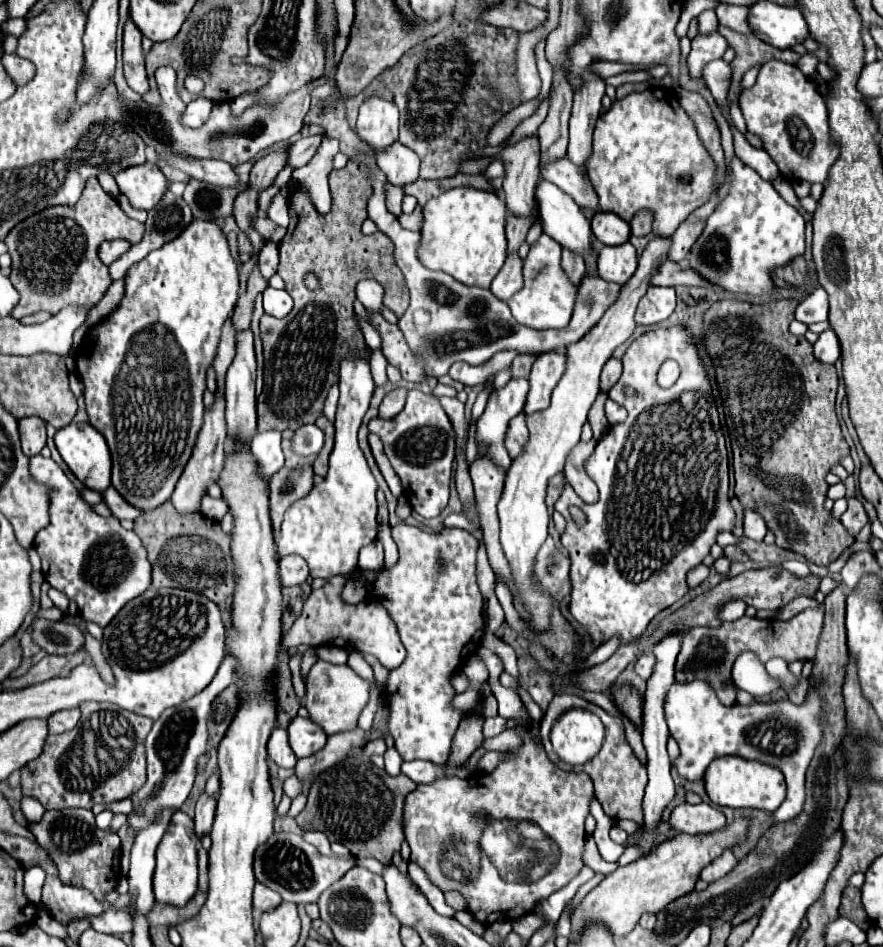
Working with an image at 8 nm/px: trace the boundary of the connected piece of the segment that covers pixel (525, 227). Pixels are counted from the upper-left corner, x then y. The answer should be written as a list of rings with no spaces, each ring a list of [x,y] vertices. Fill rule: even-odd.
[[[509,214],[507,218],[507,240],[509,240],[509,252],[517,252],[519,246],[525,242],[527,232],[531,228],[533,220],[531,218],[515,218]]]

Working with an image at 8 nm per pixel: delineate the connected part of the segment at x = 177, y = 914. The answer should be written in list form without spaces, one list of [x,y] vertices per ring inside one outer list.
[[[197,890],[195,896],[187,902],[187,906],[181,906],[181,908],[155,902],[153,910],[149,910],[149,914],[147,914],[147,922],[149,922],[149,926],[167,926],[167,928],[179,926],[179,924],[195,918],[195,914],[205,904],[205,898],[207,898],[207,892]]]

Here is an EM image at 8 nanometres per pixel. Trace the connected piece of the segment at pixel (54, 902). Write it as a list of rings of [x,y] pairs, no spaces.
[[[43,862],[41,868],[47,872],[47,880],[43,886],[43,904],[47,904],[55,920],[67,924],[81,916],[98,916],[105,907],[99,904],[93,894],[75,894],[75,892],[89,892],[77,886],[67,886],[59,878],[55,878],[55,866],[51,862]]]

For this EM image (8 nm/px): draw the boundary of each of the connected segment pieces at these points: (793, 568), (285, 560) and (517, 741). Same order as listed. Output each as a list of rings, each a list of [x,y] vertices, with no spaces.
[[[793,560],[793,562],[785,562],[785,568],[791,572],[791,574],[797,574],[797,578],[805,578],[811,574],[809,566],[805,562],[799,562],[799,560]]]
[[[297,554],[283,556],[279,560],[279,578],[281,578],[281,584],[283,586],[303,584],[309,578],[307,562],[301,556],[297,556]]]
[[[513,726],[497,737],[485,739],[481,747],[490,751],[517,750],[521,746],[521,742],[523,742],[523,738],[517,732],[517,726]]]

